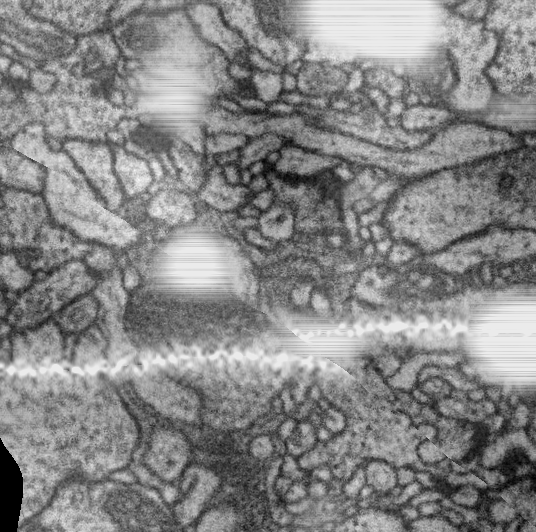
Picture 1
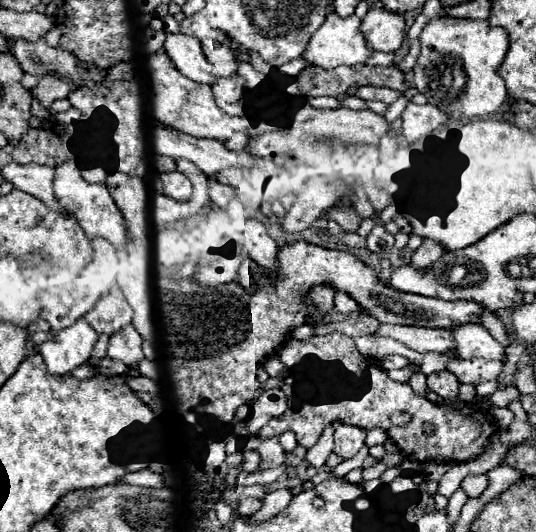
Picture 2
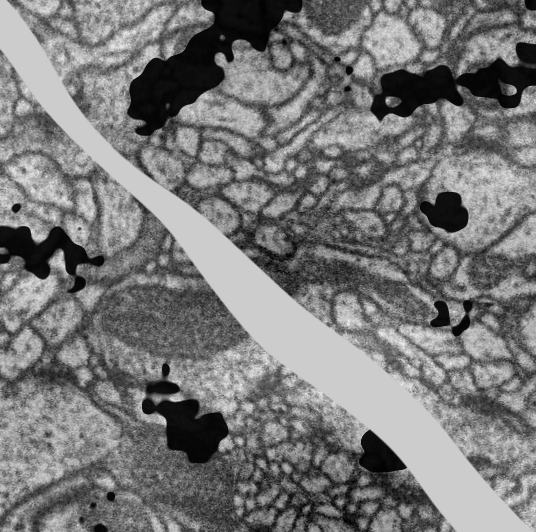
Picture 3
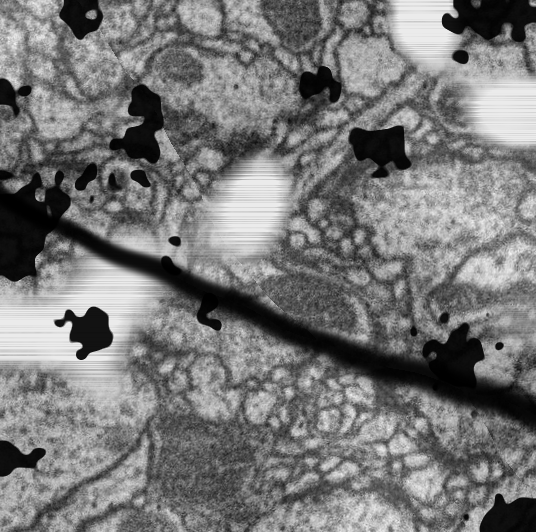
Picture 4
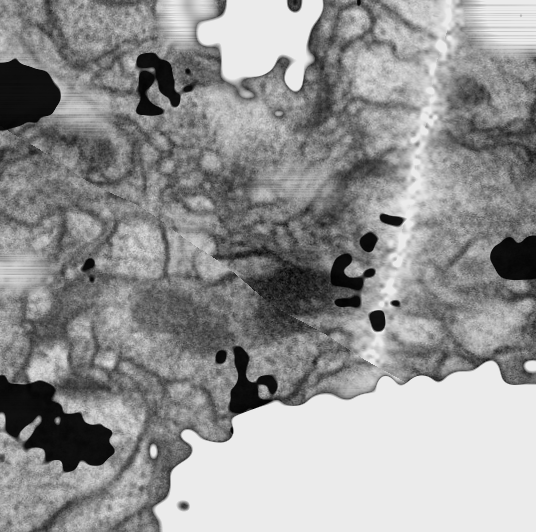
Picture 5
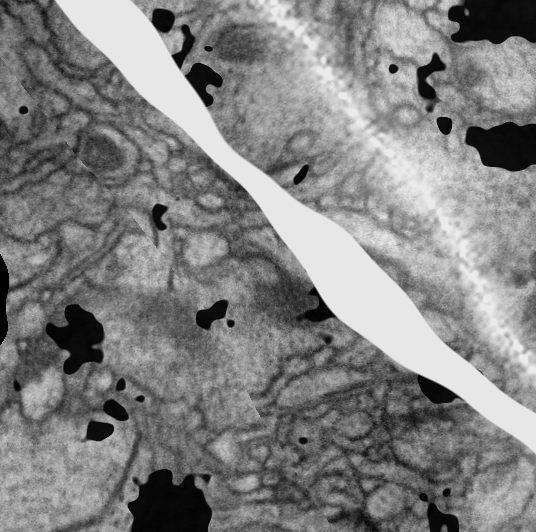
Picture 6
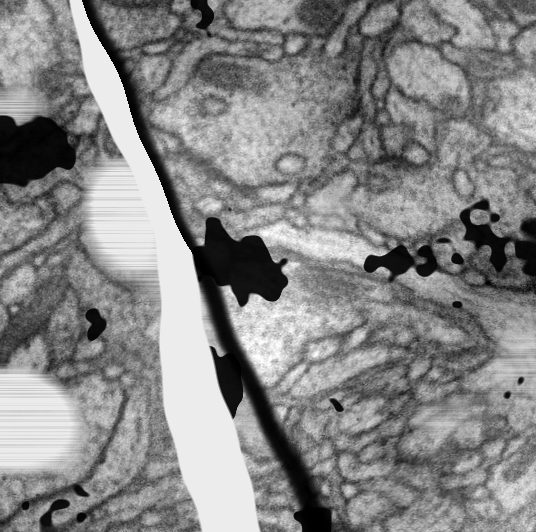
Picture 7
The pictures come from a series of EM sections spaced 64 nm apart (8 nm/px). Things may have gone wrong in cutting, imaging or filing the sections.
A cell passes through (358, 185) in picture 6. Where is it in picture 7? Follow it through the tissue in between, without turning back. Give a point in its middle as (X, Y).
(352, 220)

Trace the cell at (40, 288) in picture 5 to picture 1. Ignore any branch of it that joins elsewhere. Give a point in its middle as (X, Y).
(42, 299)

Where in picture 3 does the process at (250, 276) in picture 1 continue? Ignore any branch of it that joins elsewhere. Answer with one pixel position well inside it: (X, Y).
(271, 238)

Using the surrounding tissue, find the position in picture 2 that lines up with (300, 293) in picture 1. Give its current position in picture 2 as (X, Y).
(325, 286)

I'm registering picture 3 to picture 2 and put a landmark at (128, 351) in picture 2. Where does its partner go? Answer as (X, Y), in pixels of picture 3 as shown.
(72, 354)

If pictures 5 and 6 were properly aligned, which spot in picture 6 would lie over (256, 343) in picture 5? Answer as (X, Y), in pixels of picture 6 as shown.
(238, 332)

